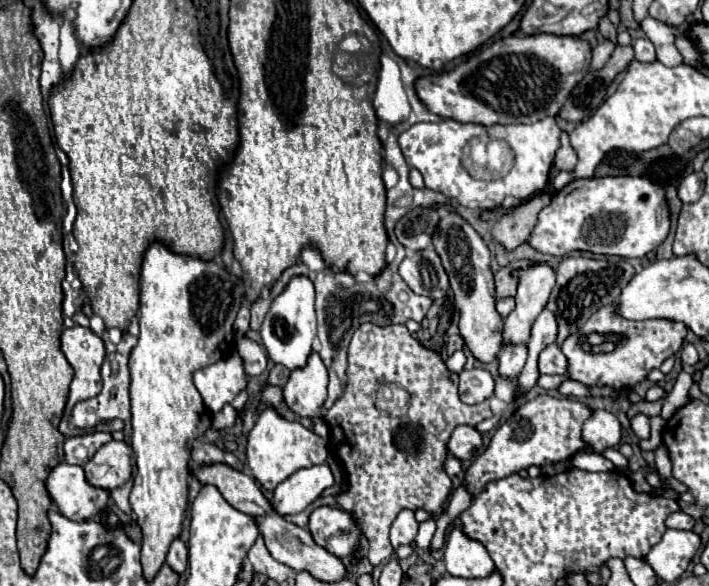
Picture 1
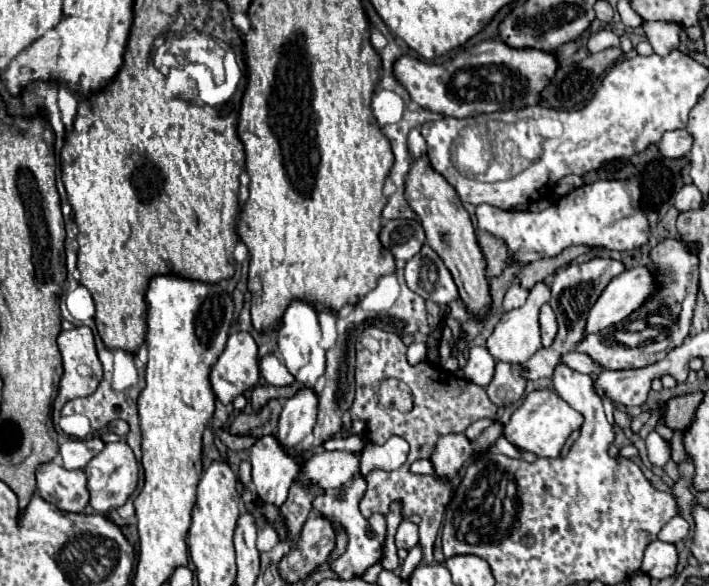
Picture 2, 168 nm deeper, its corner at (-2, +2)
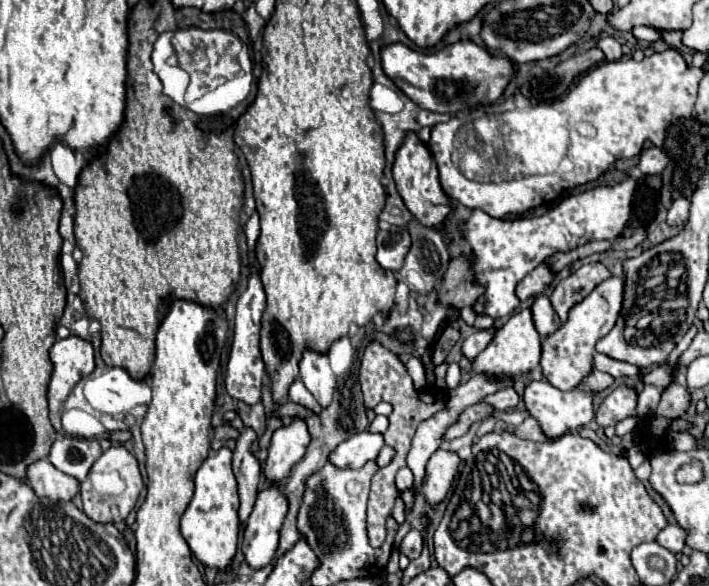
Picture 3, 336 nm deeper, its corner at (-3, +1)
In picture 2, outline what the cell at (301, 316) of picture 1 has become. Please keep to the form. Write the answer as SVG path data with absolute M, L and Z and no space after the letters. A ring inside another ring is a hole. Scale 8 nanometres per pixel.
M291 302L283 314L283 328L277 330L277 346L285 360L287 370L301 382L305 388L315 388L315 382L325 374L325 350L321 348L321 330L315 310L305 302Z

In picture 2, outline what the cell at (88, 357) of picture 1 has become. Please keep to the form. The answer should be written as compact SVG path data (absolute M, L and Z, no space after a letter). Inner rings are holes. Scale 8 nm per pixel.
M79 326L79 328L71 328L71 330L63 330L57 338L57 346L63 358L63 376L59 380L59 390L57 390L57 398L53 404L53 416L55 416L55 426L59 422L59 412L65 406L65 402L77 398L77 396L87 396L95 390L95 386L99 384L101 376L103 376L103 368L101 362L97 358L97 350L95 350L95 342L93 342L93 332L87 326Z

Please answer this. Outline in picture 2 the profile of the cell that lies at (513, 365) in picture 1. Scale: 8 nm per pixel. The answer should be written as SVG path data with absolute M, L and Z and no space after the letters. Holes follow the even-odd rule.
M499 362L495 368L495 376L487 386L487 396L497 406L511 406L515 404L525 392L525 378L519 378L519 366L507 366Z

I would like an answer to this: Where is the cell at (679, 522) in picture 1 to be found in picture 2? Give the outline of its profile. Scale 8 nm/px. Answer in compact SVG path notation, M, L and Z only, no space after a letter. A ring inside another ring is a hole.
M675 516L671 518L659 532L659 540L661 542L669 542L669 544L679 544L681 540L685 540L689 536L689 524L681 518L681 516Z

